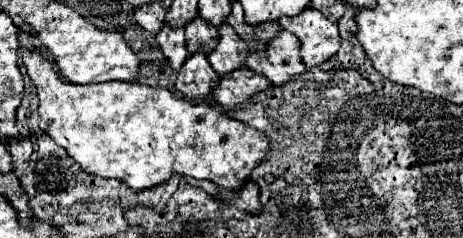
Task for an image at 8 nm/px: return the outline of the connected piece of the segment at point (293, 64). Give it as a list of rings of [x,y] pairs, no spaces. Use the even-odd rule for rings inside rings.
[[[280,29],[264,53],[248,53],[246,67],[252,67],[252,71],[268,77],[274,85],[282,85],[294,75],[306,71],[298,45],[298,39],[290,31]]]

